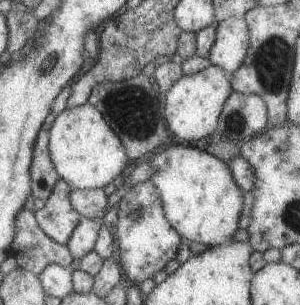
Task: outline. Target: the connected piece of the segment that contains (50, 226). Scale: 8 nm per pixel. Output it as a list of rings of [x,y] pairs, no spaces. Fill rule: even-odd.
[[[60,178],[44,208],[36,211],[38,225],[54,241],[68,245],[74,230],[82,221],[81,213],[72,203],[72,187]]]

